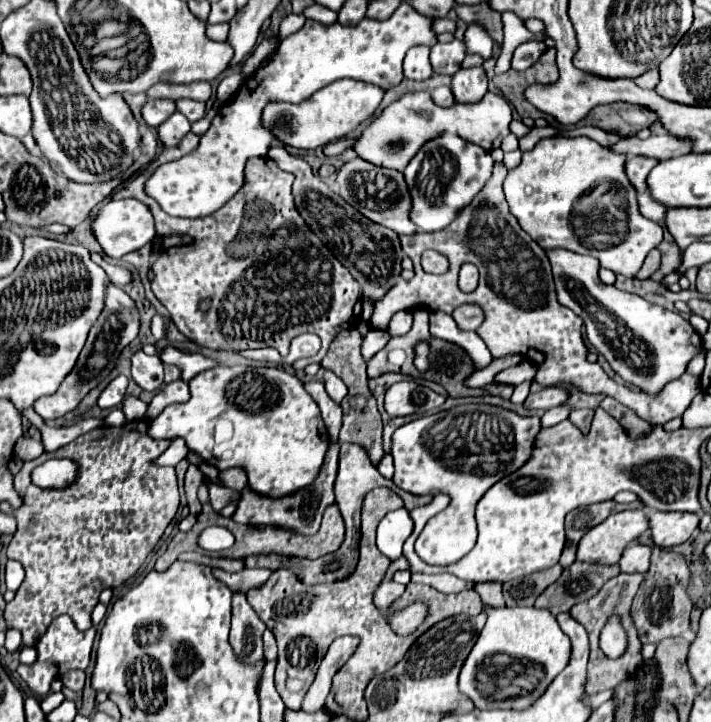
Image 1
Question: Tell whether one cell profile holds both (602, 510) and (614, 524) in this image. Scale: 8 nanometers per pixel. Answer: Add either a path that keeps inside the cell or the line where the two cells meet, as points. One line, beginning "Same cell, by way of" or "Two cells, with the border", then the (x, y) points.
Two cells, with the border (576, 560), (577, 545), (581, 537), (589, 529), (596, 527), (599, 523), (605, 521), (609, 515), (618, 510)

